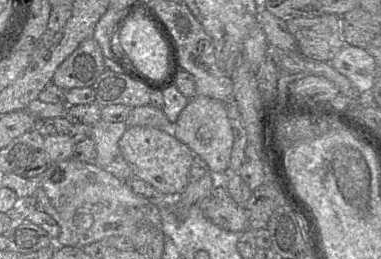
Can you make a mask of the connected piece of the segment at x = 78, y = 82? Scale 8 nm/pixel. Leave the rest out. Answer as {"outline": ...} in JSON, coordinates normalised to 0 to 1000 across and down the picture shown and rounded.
{"outline":[[[241,143],[228,147],[157,247],[134,320],[171,351],[239,336],[278,266],[260,170]]]}

